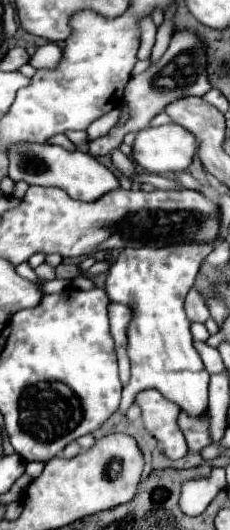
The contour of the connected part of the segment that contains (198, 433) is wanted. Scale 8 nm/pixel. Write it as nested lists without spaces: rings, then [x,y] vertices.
[[[180,411],[178,415],[178,427],[186,437],[188,449],[192,453],[200,453],[204,447],[208,447],[212,443],[210,439],[210,413],[202,413],[202,415],[188,415],[186,411]]]

